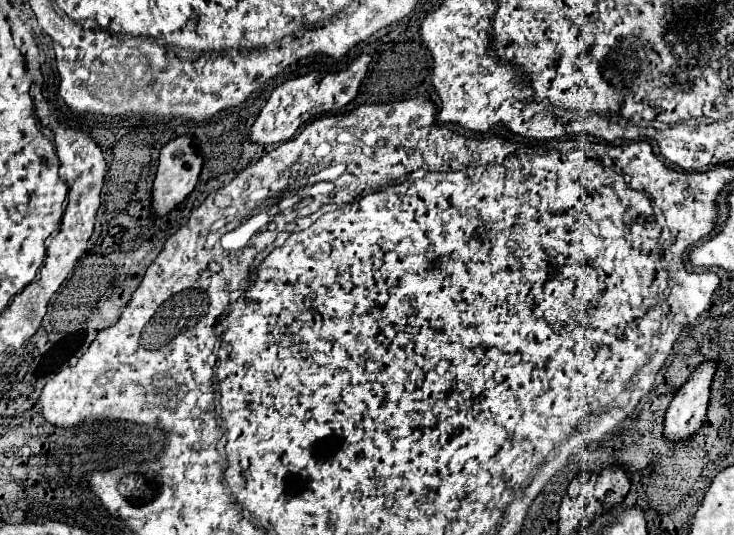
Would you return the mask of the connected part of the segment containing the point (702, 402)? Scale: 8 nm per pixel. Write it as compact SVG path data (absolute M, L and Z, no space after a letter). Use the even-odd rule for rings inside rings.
M704 361L678 389L664 419L666 439L680 441L684 437L694 435L694 431L702 427L702 421L706 419L706 407L714 371L716 371L716 361Z

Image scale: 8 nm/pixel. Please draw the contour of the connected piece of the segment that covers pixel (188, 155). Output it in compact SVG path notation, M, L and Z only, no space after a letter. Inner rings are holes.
M188 135L176 137L168 141L162 151L160 151L160 165L158 165L158 175L154 181L154 193L152 193L152 205L154 205L154 217L162 217L168 211L172 211L196 185L198 175L202 171L202 155L194 147L192 139Z

